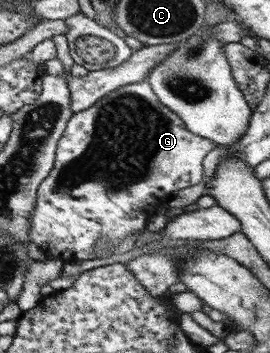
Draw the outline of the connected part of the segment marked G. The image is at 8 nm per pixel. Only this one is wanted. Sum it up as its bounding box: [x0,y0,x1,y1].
[28,80,218,262]

